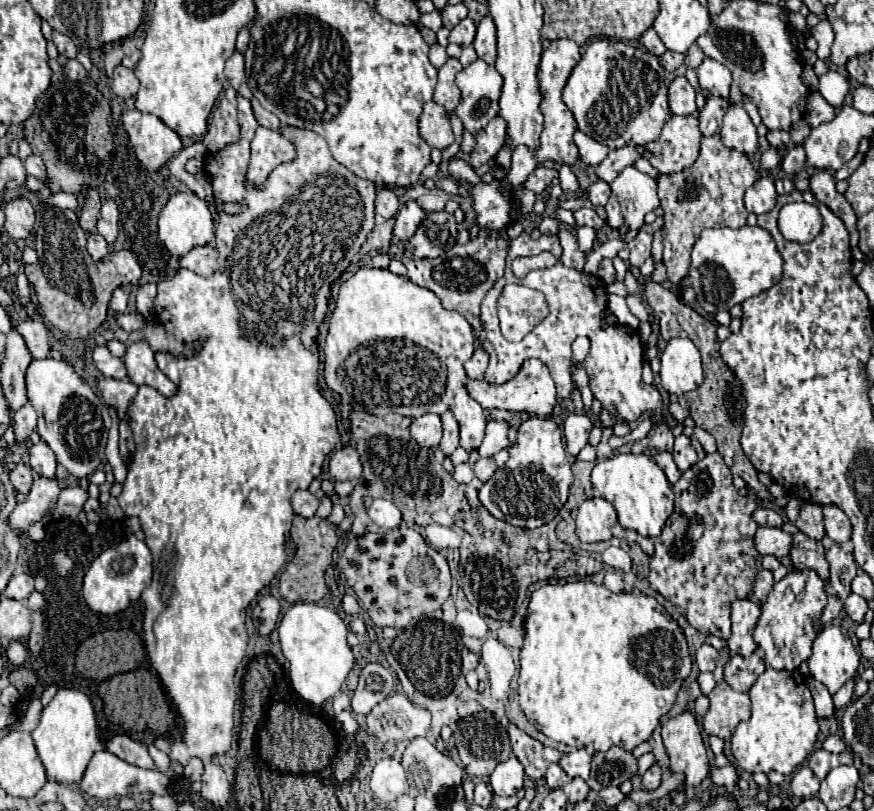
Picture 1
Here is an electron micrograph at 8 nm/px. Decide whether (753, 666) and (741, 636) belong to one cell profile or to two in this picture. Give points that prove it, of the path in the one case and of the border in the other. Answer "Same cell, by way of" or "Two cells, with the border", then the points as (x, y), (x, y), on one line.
Two cells, with the border (730, 655), (739, 655), (743, 656), (743, 658), (748, 658), (749, 656), (751, 656), (751, 654), (753, 654), (753, 652), (758, 647)

